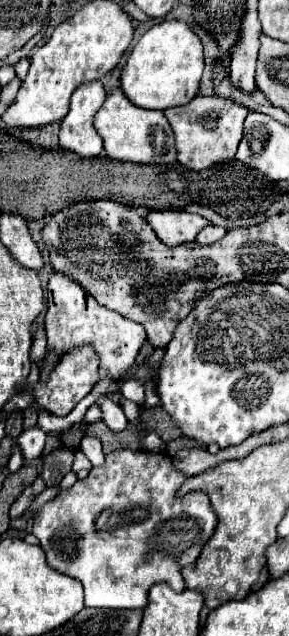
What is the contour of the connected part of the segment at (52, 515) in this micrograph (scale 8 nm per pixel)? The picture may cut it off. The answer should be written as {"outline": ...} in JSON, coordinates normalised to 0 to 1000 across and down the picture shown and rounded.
{"outline":[[[398,706],[377,715],[363,715],[363,728],[349,734],[322,734],[294,753],[273,753],[246,769],[211,772],[190,785],[163,788],[114,813],[114,841],[142,851],[142,863],[163,873],[163,885],[246,907],[266,907],[287,917],[294,929],[294,954],[329,954],[329,958],[495,958],[509,951],[509,926],[522,926],[529,917],[578,917],[599,929],[633,929],[640,914],[626,907],[626,895],[675,888],[682,876],[696,873],[702,857],[737,844],[744,829],[751,829],[751,810],[730,800],[723,781],[702,772],[668,772],[633,781],[612,781],[612,769],[654,753],[647,744],[626,744],[606,737],[599,722],[578,712],[516,712],[516,709],[460,709],[460,706]]]}

